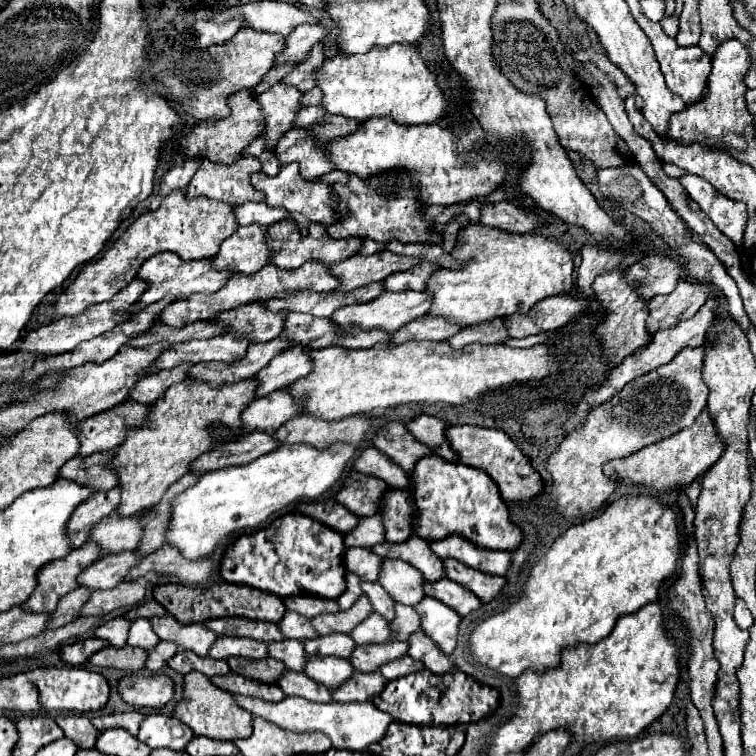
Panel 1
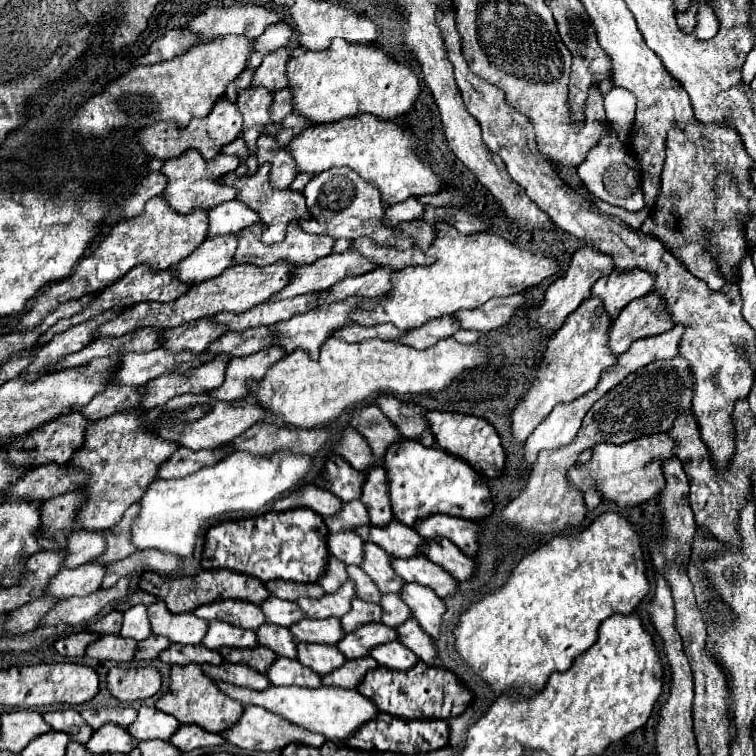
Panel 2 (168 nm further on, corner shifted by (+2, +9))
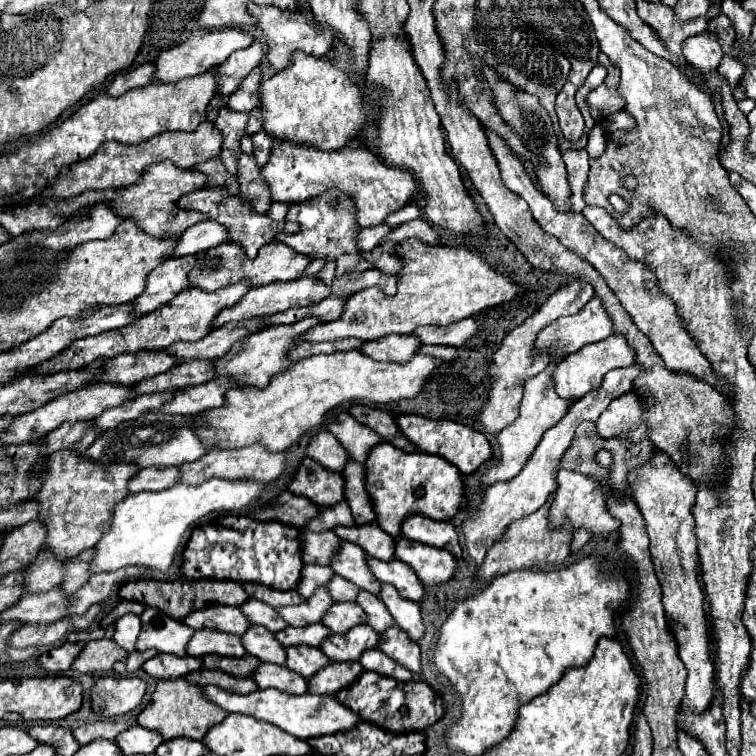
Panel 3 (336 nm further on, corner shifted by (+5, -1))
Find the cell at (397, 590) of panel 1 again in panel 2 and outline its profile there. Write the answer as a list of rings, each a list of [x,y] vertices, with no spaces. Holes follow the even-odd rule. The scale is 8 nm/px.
[[[366,542],[364,544],[364,562],[362,562],[362,570],[376,582],[376,586],[380,588],[382,594],[386,592],[400,592],[402,590],[402,578],[394,572],[394,568],[390,568],[390,554],[382,552],[382,548],[378,548],[376,544]]]

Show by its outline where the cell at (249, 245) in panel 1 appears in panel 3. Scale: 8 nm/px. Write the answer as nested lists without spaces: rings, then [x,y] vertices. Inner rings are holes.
[[[183,256],[183,258],[169,258],[155,270],[151,270],[151,274],[147,274],[145,292],[133,302],[135,316],[149,314],[161,304],[173,300],[181,290],[185,290],[187,274],[195,264],[197,256]]]

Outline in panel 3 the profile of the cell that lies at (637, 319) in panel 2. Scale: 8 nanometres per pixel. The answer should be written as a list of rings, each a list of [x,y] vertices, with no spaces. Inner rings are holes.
[[[609,336],[607,340],[601,340],[601,342],[593,342],[593,344],[587,344],[583,346],[579,352],[567,356],[559,366],[557,370],[553,372],[553,382],[555,382],[555,390],[561,398],[565,398],[567,402],[577,402],[577,398],[583,398],[587,392],[595,390],[601,386],[603,382],[603,376],[609,372],[609,370],[615,370],[615,368],[627,368],[635,362],[635,354],[633,354],[633,348],[627,344],[627,340],[623,336]]]

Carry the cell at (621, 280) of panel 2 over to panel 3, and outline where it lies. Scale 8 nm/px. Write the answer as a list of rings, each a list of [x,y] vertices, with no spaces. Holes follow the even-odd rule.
[[[593,298],[579,314],[573,314],[573,316],[563,316],[559,318],[555,324],[547,326],[545,330],[539,332],[537,340],[535,340],[535,350],[533,354],[539,356],[539,354],[547,354],[551,358],[551,362],[559,364],[561,360],[565,360],[569,354],[577,352],[579,348],[591,344],[591,342],[599,342],[599,340],[605,340],[613,334],[611,330],[611,320],[605,312],[605,308],[601,306],[601,300],[599,298]]]

